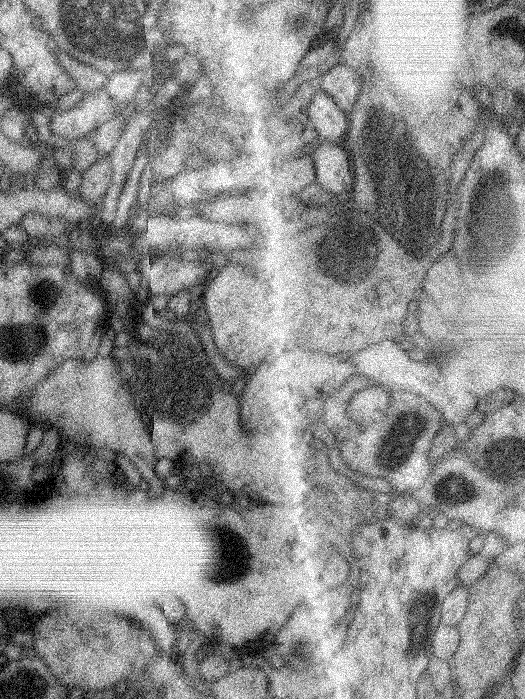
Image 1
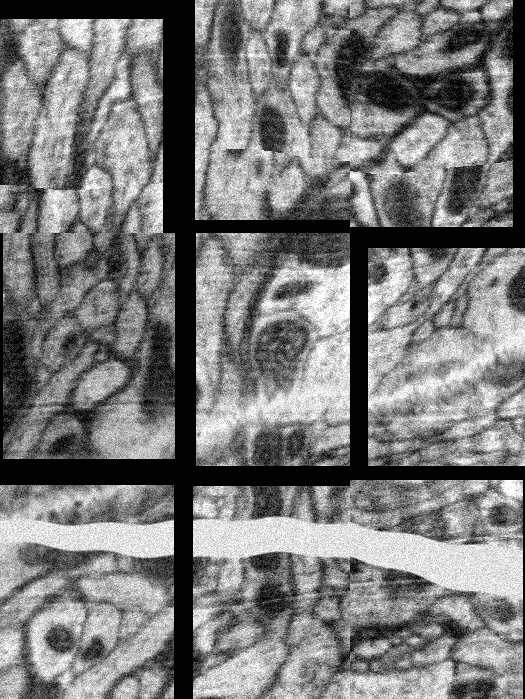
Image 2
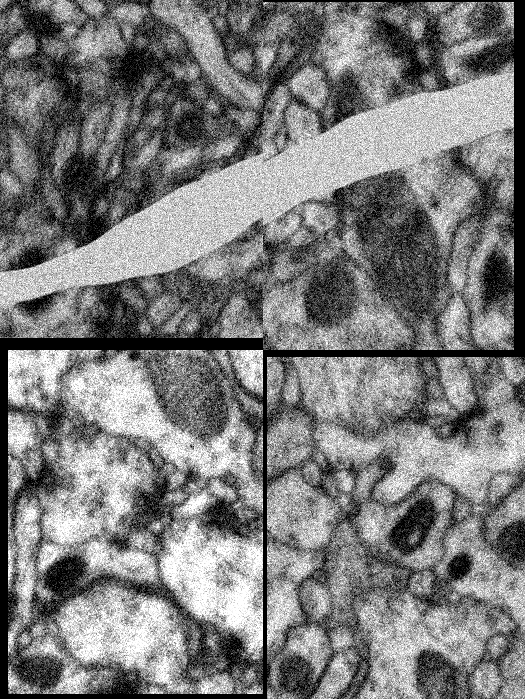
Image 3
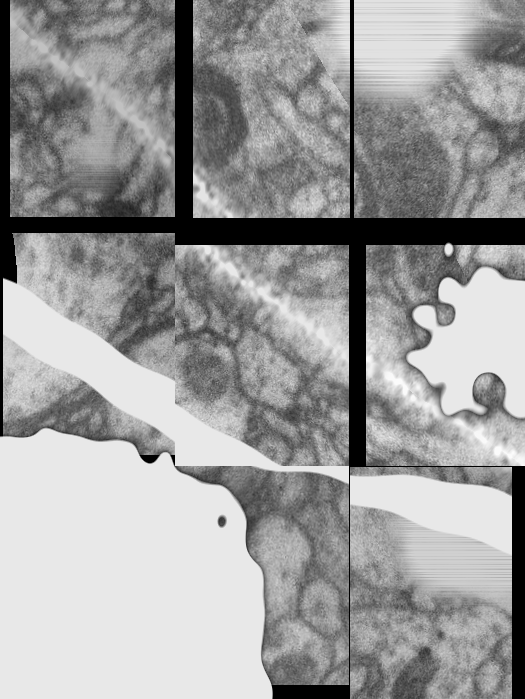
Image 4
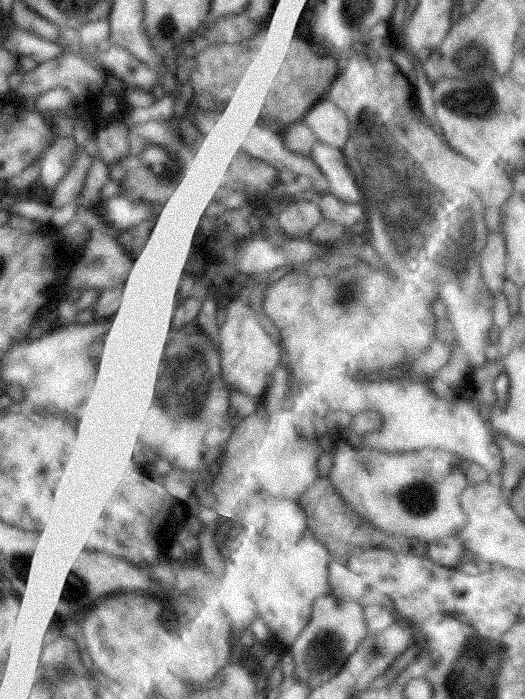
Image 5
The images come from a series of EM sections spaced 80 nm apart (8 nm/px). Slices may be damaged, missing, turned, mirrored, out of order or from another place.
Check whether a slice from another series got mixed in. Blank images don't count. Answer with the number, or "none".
2

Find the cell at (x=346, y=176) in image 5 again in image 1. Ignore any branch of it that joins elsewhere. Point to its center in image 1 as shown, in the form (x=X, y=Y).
(x=330, y=124)

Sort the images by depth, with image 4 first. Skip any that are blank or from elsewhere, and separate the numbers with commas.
4, 5, 3, 1

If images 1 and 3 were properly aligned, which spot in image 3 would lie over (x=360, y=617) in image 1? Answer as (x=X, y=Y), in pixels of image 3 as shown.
(x=365, y=676)

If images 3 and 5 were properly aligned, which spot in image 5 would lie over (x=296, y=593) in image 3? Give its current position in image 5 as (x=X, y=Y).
(x=323, y=567)

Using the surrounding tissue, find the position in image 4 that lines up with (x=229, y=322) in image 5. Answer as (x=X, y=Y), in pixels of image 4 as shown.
(x=244, y=336)

